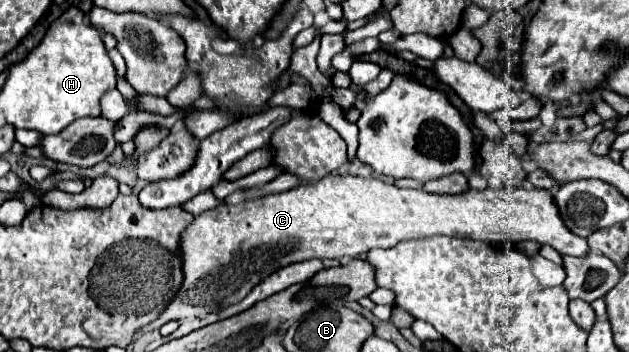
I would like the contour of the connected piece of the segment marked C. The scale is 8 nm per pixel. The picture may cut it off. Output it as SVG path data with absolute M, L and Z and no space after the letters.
M331 175L323 177L315 183L305 183L285 193L275 193L257 199L245 199L239 205L221 203L215 209L203 211L195 221L185 229L181 251L183 251L183 289L177 293L173 303L165 309L159 321L153 321L149 329L159 329L163 323L171 319L187 319L197 313L219 311L221 307L237 305L251 293L255 285L259 285L265 277L275 273L275 269L283 269L283 265L307 261L307 259L339 259L343 255L349 257L365 257L365 253L373 247L391 247L403 239L431 237L431 235L449 235L449 237L465 237L479 241L537 241L541 245L551 245L563 255L583 257L589 251L585 237L575 237L569 233L567 225L559 217L559 207L553 201L553 193L549 189L537 187L501 187L501 189L469 189L461 195L437 195L427 193L423 189L399 189L395 185L383 183L381 179L363 179L353 175Z

